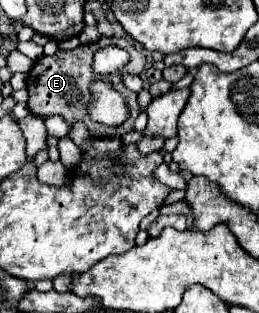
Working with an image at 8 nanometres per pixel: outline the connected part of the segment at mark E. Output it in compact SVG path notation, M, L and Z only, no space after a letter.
M102 36L98 42L92 42L92 44L80 44L78 48L74 50L60 50L56 56L42 56L40 60L36 60L34 68L30 70L28 74L28 80L26 84L30 86L30 112L40 116L40 118L50 118L50 116L62 116L70 126L74 126L76 122L84 122L90 130L90 136L92 138L108 138L108 136L122 136L126 132L130 132L134 128L134 120L140 112L140 106L136 102L136 94L130 92L124 82L122 82L122 72L116 72L112 76L108 76L106 80L112 84L112 88L116 88L124 100L126 100L126 106L130 110L130 116L128 120L122 124L122 126L104 126L104 124L98 124L94 120L90 120L90 114L88 114L88 100L90 100L90 84L94 84L94 72L92 72L92 58L94 58L94 52L100 50L102 46L108 46L108 44L118 44L120 48L126 48L130 52L130 62L126 64L126 70L128 74L140 74L144 70L144 64L146 64L146 58L144 54L128 40L124 38L116 38L116 36Z

